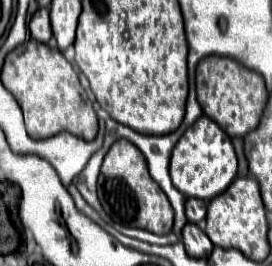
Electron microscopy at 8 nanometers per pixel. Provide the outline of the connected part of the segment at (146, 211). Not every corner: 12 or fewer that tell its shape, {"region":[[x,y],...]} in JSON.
{"region":[[116,140],[98,198],[122,226],[170,234],[174,210],[142,152]]}

